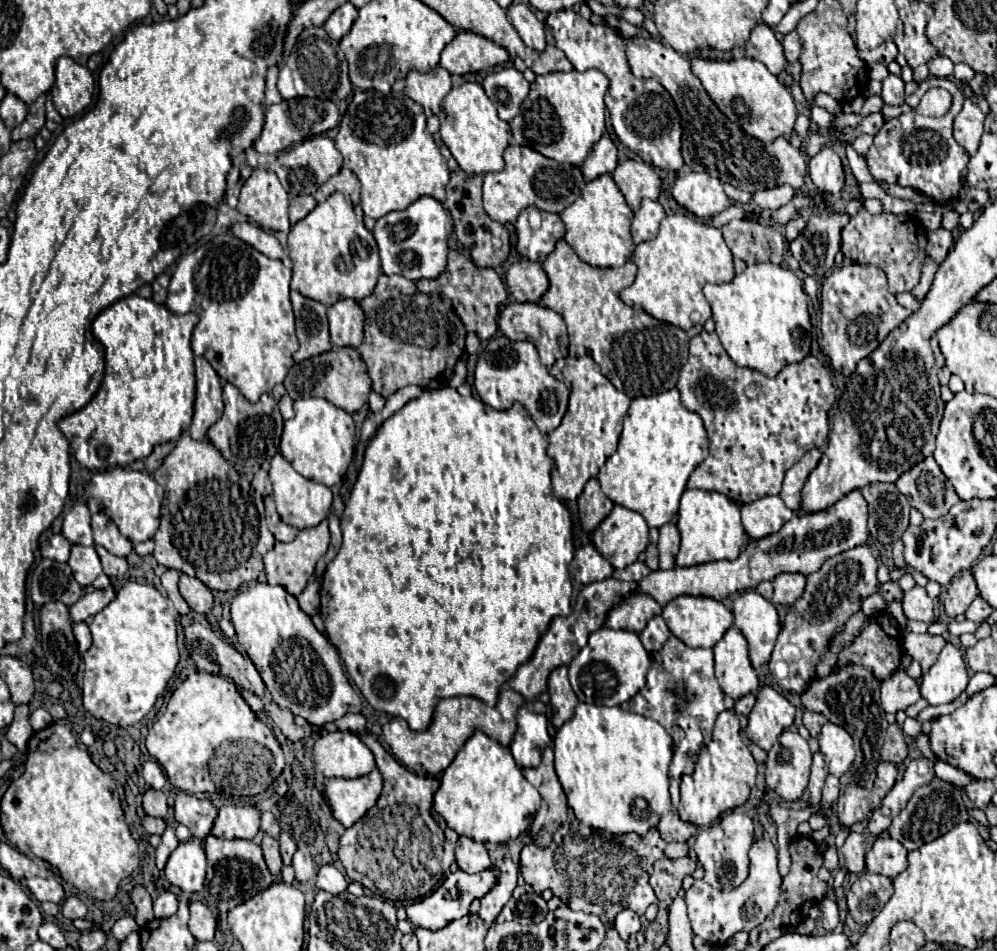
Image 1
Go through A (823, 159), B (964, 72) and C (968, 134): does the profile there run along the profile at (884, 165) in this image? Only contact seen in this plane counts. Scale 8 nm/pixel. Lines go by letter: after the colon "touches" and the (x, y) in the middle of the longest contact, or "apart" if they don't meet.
A: apart
B: touches (954, 80)
C: touches (952, 130)

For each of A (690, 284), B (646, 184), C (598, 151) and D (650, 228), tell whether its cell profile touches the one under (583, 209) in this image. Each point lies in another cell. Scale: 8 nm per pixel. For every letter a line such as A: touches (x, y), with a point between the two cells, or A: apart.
A: touches (633, 251)
B: touches (621, 193)
C: touches (598, 176)
D: touches (630, 229)

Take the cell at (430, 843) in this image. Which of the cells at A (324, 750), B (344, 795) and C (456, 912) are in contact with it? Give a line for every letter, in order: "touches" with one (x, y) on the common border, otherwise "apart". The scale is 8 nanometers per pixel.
A: touches (369, 749)
B: touches (375, 801)
C: touches (430, 892)

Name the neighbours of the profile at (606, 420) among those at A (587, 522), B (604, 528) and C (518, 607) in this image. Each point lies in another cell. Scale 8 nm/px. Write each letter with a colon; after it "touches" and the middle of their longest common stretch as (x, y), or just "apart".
A: touches (584, 486)
B: apart
C: touches (551, 471)

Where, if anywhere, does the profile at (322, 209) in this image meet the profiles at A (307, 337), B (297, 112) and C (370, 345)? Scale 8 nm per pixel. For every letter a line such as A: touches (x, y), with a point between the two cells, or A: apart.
A: touches (312, 298)
B: apart
C: touches (373, 288)

